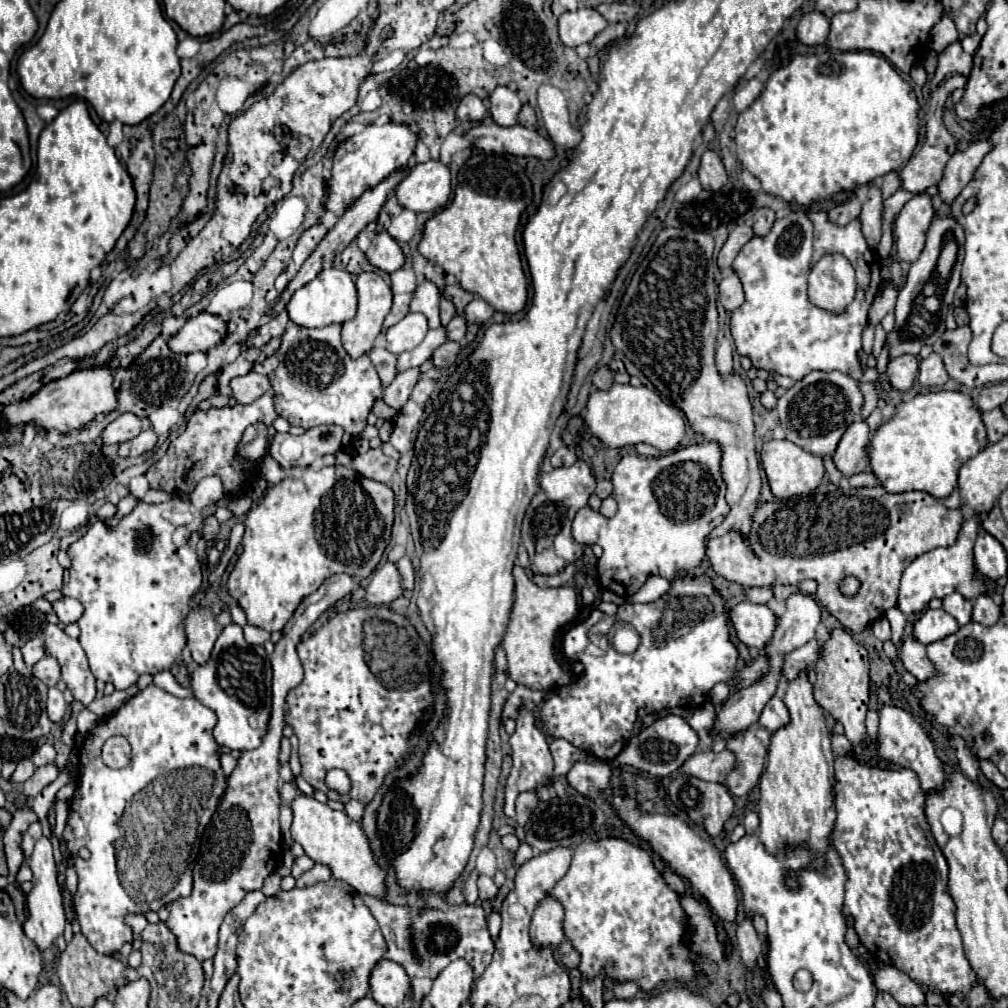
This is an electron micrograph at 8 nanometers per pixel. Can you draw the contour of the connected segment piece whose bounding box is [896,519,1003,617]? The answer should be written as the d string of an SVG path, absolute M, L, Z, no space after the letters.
M968 519L964 525L962 525L962 531L960 531L960 537L956 541L956 545L952 547L940 547L940 549L932 549L920 557L916 557L906 569L904 569L904 575L902 575L902 581L900 581L900 591L898 591L898 609L908 617L912 613L920 613L924 607L928 607L930 599L934 597L946 597L950 595L952 591L958 591L962 593L966 599L974 599L978 595L987 594L992 596L996 604L1002 604L1003 599L1001 592L998 590L991 590L988 587L984 587L982 583L978 583L974 579L974 555L972 555L972 547L974 547L974 539L978 535L978 521L974 519Z

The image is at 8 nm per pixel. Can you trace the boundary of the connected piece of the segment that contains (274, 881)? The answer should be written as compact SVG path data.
M270 873L266 879L264 879L264 887L262 887L262 893L266 897L272 897L280 891L280 875L278 873Z

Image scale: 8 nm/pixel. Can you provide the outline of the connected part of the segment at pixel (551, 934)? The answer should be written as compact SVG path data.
M546 895L534 915L532 915L532 925L530 925L530 937L536 947L558 947L560 941L564 939L562 931L562 921L564 921L564 909L560 901L552 895Z

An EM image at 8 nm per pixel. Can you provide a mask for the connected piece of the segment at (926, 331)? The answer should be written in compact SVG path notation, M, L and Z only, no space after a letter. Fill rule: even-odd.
M952 213L946 215L934 215L932 225L928 229L928 239L926 239L926 247L922 251L922 255L912 263L906 283L898 293L898 301L896 301L896 325L894 331L888 333L888 343L890 343L890 359L910 353L910 355L918 355L922 345L934 345L936 339L946 331L946 315L948 315L948 307L952 305L954 293L960 285L960 269L962 269L962 259L964 259L964 229L962 225L952 217ZM954 241L958 243L958 259L952 267L952 275L948 279L940 277L938 269L936 269L936 261L938 255L944 247L944 243Z

